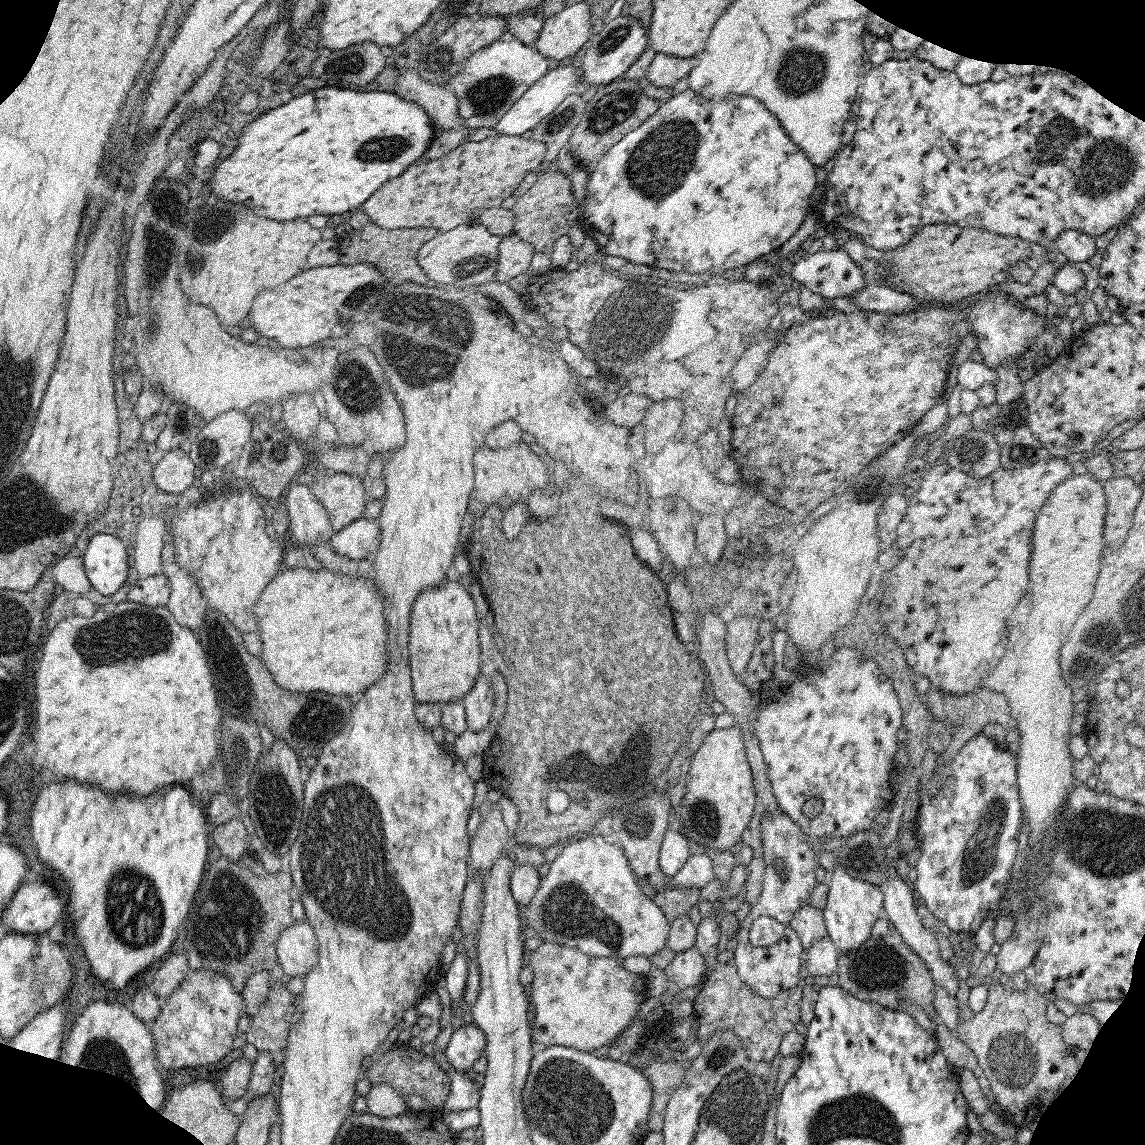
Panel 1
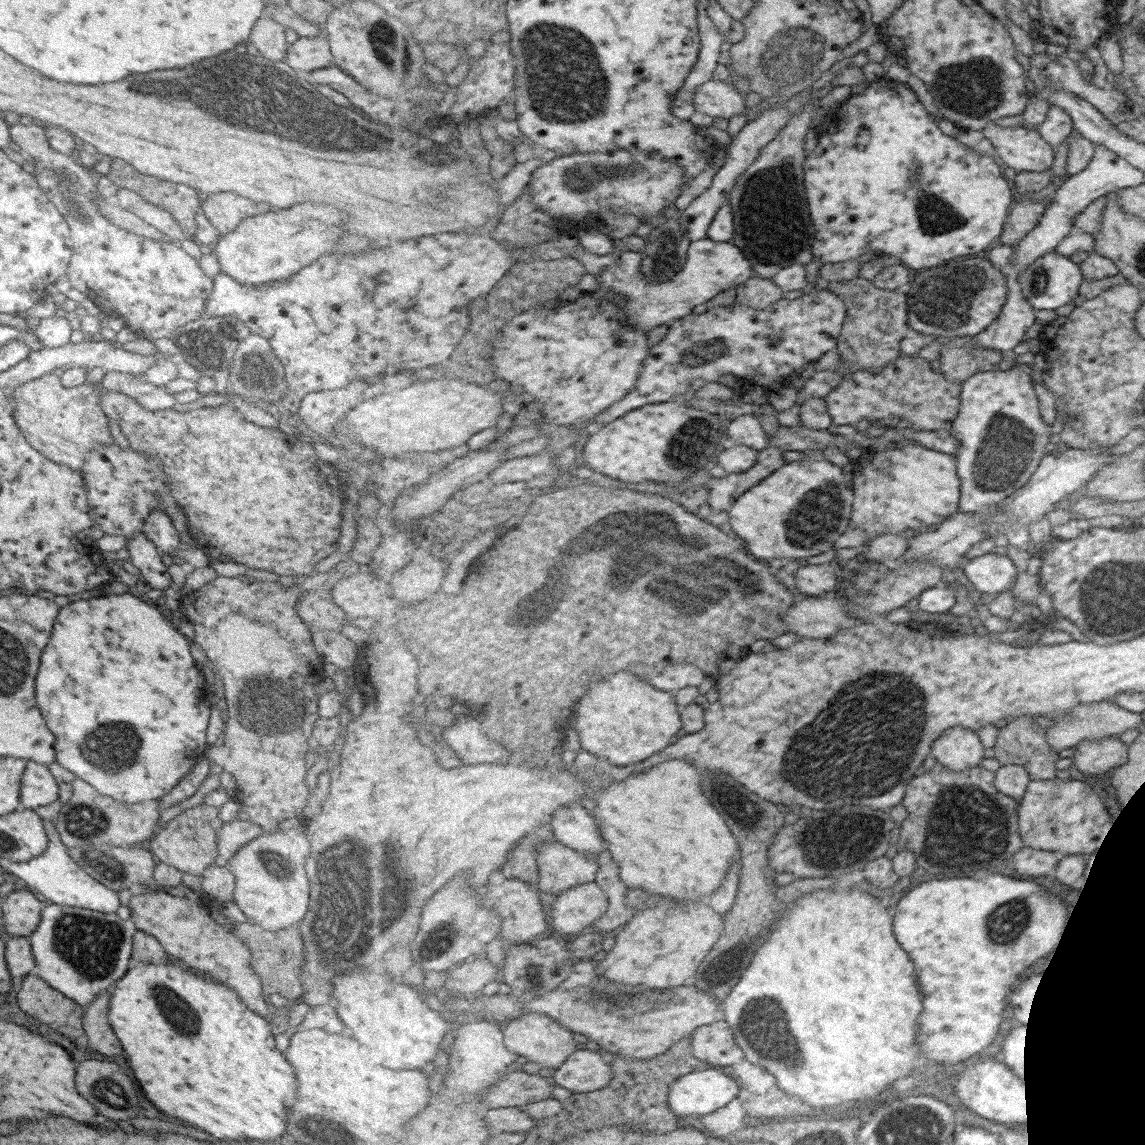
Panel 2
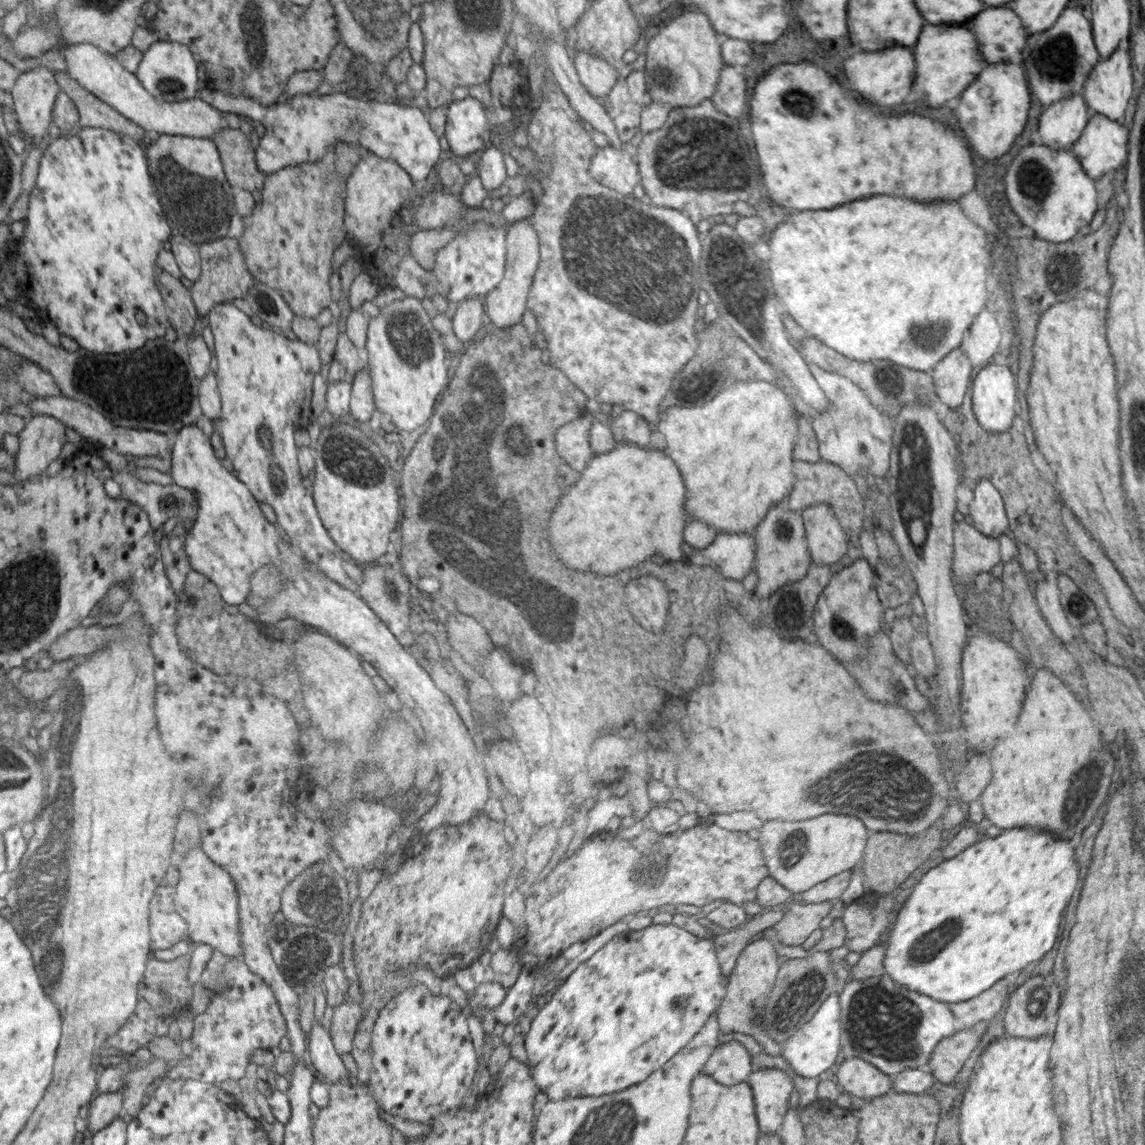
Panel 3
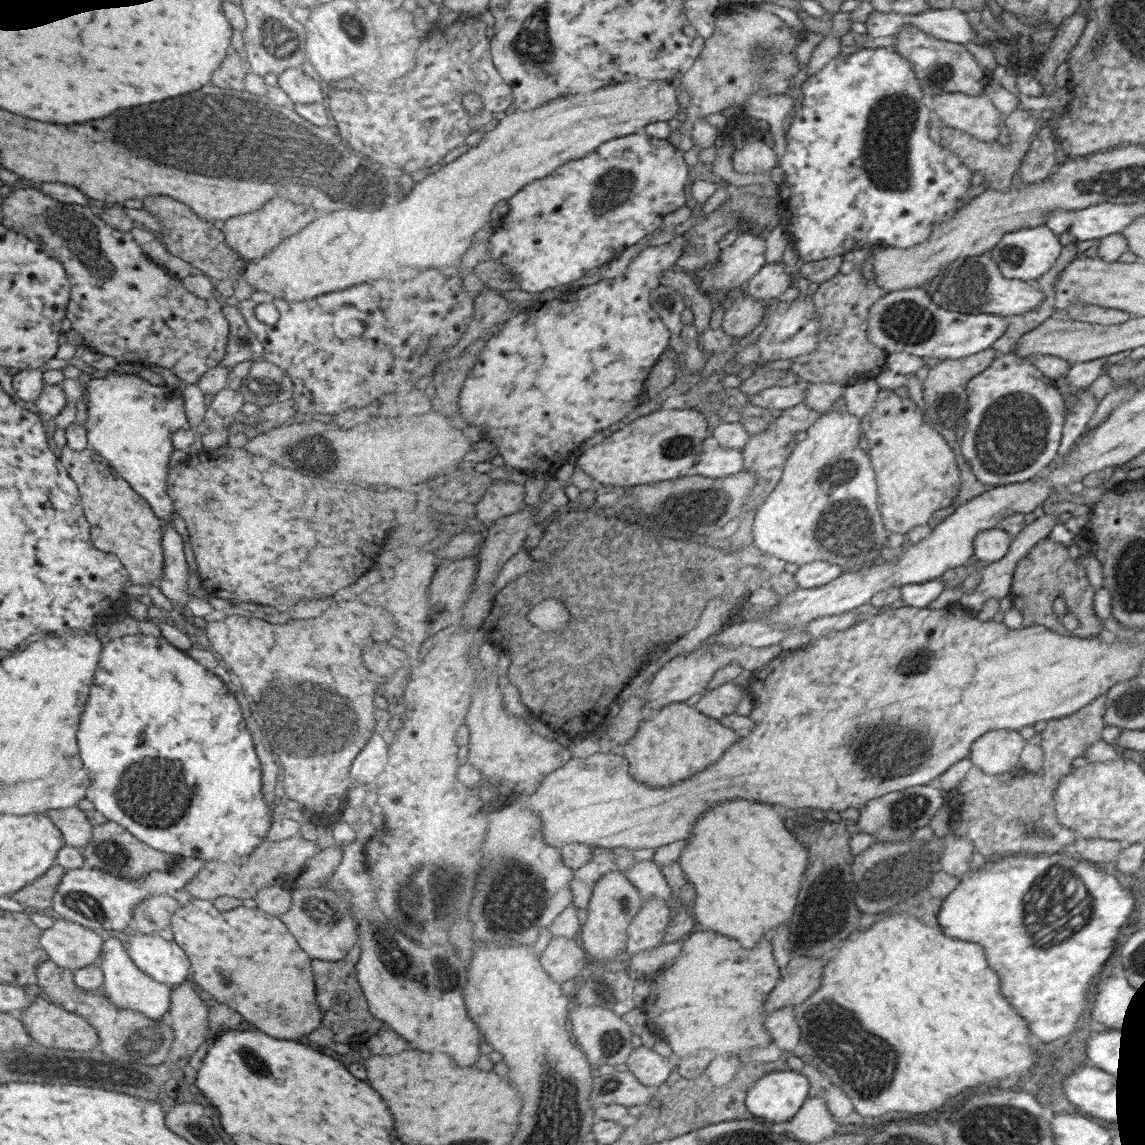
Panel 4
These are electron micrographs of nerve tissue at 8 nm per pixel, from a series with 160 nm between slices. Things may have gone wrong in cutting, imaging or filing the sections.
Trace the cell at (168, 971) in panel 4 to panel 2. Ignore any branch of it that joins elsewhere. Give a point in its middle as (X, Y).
(55, 875)

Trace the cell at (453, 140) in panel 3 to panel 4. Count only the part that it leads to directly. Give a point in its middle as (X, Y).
(993, 545)

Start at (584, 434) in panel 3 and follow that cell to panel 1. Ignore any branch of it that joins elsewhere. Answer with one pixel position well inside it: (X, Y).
(477, 708)

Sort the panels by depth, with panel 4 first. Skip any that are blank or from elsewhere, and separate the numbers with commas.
4, 1, 2, 3

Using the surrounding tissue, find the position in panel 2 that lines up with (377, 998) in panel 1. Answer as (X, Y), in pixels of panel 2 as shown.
(965, 669)

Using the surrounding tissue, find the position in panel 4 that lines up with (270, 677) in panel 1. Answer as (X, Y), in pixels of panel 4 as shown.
(798, 882)

